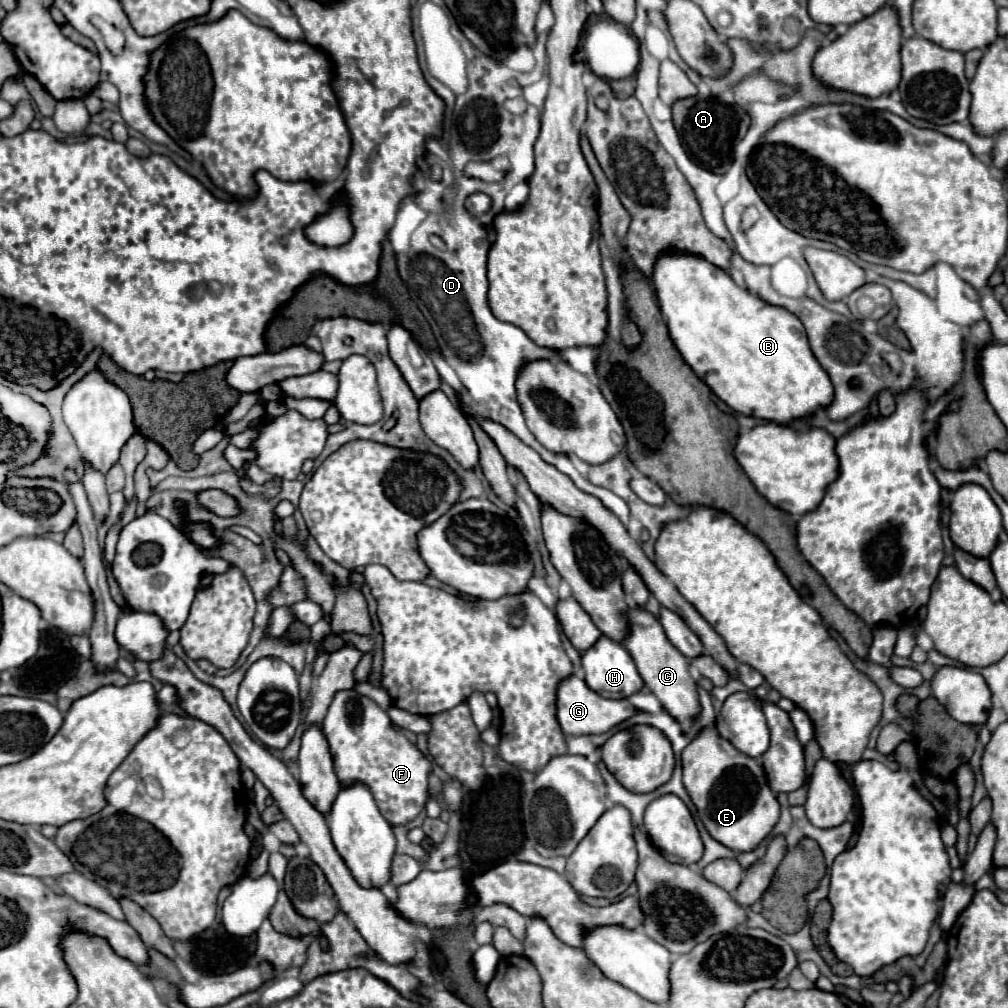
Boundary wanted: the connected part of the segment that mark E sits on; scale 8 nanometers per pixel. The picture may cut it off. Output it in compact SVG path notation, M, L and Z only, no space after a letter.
M715 726L703 728L683 750L683 784L709 834L735 852L749 852L757 848L757 844L773 830L775 822L779 820L779 802L767 784L761 758L751 758L735 750L729 740L719 736Z

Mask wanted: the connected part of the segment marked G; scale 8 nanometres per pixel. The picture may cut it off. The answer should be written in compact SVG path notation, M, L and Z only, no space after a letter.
M571 674L563 678L557 686L557 722L563 730L563 734L601 734L617 726L619 722L627 720L635 714L635 708L629 704L629 700L609 700L593 692L583 678Z

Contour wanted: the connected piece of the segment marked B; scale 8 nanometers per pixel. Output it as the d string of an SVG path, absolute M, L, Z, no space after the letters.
M691 254L659 256L653 284L683 360L735 412L787 426L833 402L831 378L811 352L801 320L791 312L751 296L725 270Z

